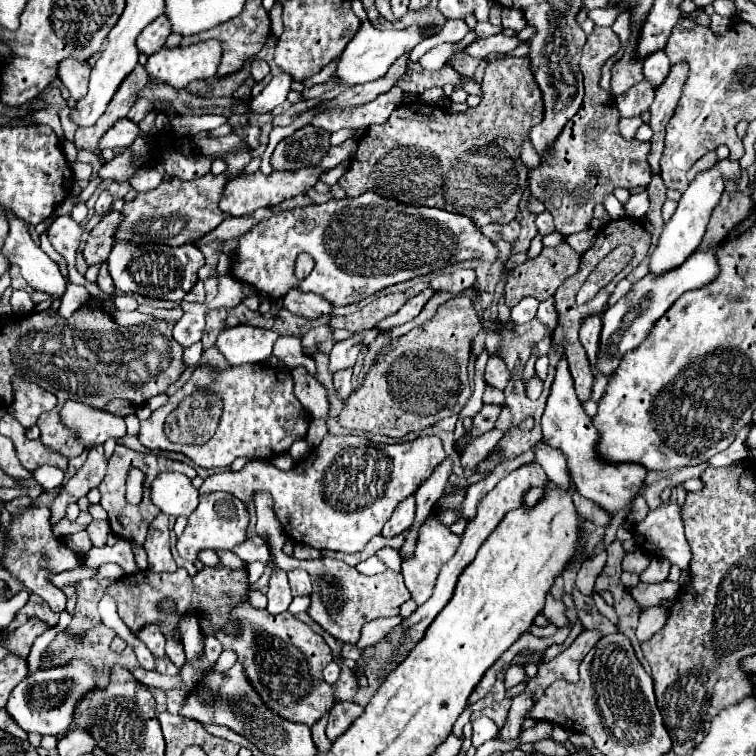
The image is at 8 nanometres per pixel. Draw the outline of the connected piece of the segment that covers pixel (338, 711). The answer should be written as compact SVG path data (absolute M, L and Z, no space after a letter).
M336 702L334 708L330 710L330 716L328 716L328 728L326 728L328 740L334 742L340 734L344 734L360 714L362 714L360 704L356 704L356 702Z

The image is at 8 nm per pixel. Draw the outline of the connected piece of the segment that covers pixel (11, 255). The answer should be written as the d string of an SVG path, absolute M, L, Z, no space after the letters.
M6 210L6 218L10 224L8 236L2 246L2 254L8 262L18 264L24 280L36 288L48 292L52 298L62 298L64 294L64 278L58 266L34 244L28 232L28 224L16 218L10 210Z

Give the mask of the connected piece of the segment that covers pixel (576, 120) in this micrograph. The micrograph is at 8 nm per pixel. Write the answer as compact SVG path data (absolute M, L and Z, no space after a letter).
M594 28L586 40L580 62L586 88L582 106L578 114L574 114L574 118L570 118L570 122L562 128L558 142L554 142L554 150L540 160L538 168L528 168L530 194L546 206L554 218L556 232L562 236L586 230L588 220L592 218L592 208L602 204L604 196L612 194L614 188L630 190L650 184L650 166L646 162L650 142L624 140L620 136L620 112L614 96L600 88L600 70L606 60L618 52L618 48L620 40L610 28Z

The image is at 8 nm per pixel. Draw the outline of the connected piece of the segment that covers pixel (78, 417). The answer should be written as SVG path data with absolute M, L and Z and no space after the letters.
M66 402L60 412L60 418L88 448L96 444L104 444L106 438L118 440L126 436L124 418L106 414L102 410L84 406L80 402Z

